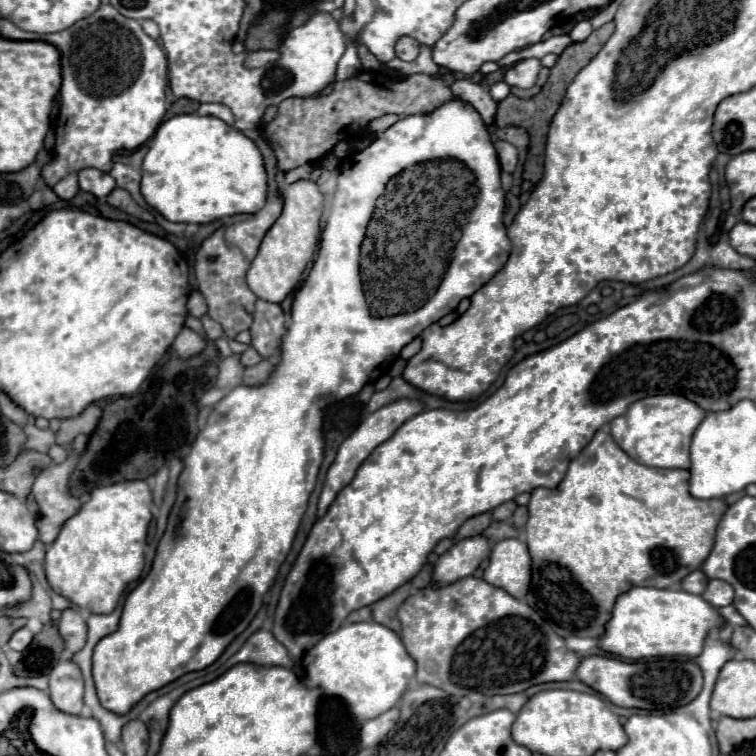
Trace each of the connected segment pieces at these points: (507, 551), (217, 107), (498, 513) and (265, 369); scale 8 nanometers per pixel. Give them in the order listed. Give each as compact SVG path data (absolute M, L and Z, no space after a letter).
M504 539L494 543L490 565L484 571L484 581L506 589L512 597L524 599L532 581L532 559L526 543L520 539Z
M202 103L200 109L198 109L198 115L214 115L214 117L226 121L228 125L234 123L234 115L232 115L230 109L228 109L226 105L222 105L222 103Z
M506 501L506 503L498 505L498 507L492 511L492 517L494 517L496 521L508 521L508 519L512 517L512 513L514 513L516 507L518 507L516 501Z
M264 359L258 365L246 367L244 373L242 373L242 383L244 385L260 385L260 383L264 383L268 379L272 367L274 367L274 363L270 359Z

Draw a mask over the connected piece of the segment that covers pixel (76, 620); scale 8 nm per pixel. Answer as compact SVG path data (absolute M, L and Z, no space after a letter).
M64 609L58 621L58 631L66 643L68 653L78 653L86 643L86 619L78 609Z

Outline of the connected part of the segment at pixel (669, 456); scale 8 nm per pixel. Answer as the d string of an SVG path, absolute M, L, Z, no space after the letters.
M674 393L644 397L628 405L628 411L610 421L610 433L614 441L638 463L662 469L688 469L690 467L690 439L696 427L706 417L704 409L698 409L694 401L678 397Z

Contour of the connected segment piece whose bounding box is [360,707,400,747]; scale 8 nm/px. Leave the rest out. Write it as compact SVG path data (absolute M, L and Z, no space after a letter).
M392 707L390 711L362 723L362 731L360 731L360 741L362 741L362 747L376 747L380 745L380 741L386 737L386 733L396 725L400 717L400 709L398 707Z

